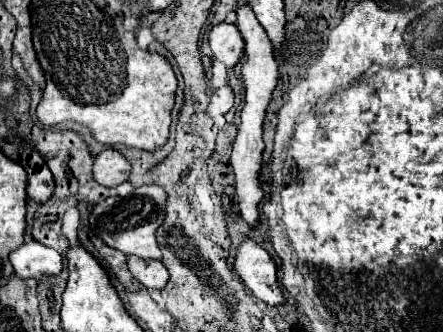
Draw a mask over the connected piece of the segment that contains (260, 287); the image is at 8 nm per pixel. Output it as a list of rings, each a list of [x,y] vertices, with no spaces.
[[[242,238],[240,246],[236,248],[234,272],[244,280],[246,288],[266,304],[278,306],[284,302],[276,276],[276,264],[258,242]]]

